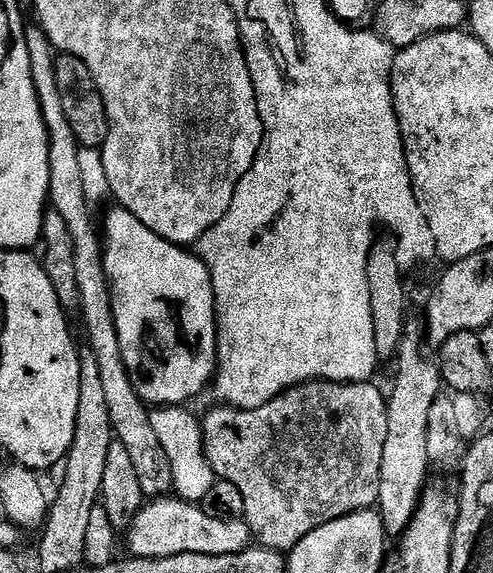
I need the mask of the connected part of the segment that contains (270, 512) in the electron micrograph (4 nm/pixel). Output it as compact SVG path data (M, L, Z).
M306 381L304 385L294 385L281 395L277 395L269 403L256 409L235 409L231 405L220 404L219 409L211 409L202 414L204 454L216 478L233 483L237 491L241 491L241 499L245 499L245 511L242 520L251 528L252 538L262 548L290 551L309 531L317 531L325 523L333 519L341 519L350 513L378 506L381 491L381 454L385 451L385 435L389 435L389 415L387 414L387 397L371 381Z

